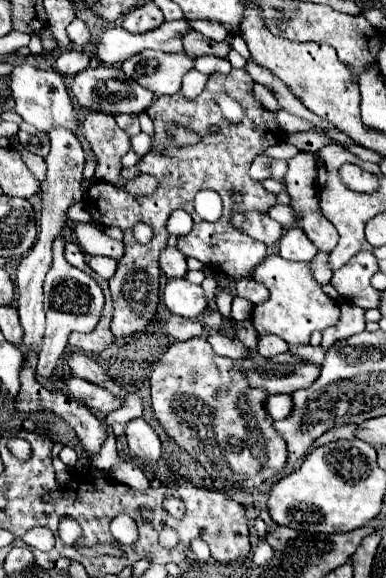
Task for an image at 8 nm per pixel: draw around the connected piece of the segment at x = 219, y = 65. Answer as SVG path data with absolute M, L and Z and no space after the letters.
M200 56L196 58L196 66L194 66L198 72L204 72L204 74L214 74L214 72L222 72L222 74L228 74L230 72L230 62L226 58L218 58L218 56Z

